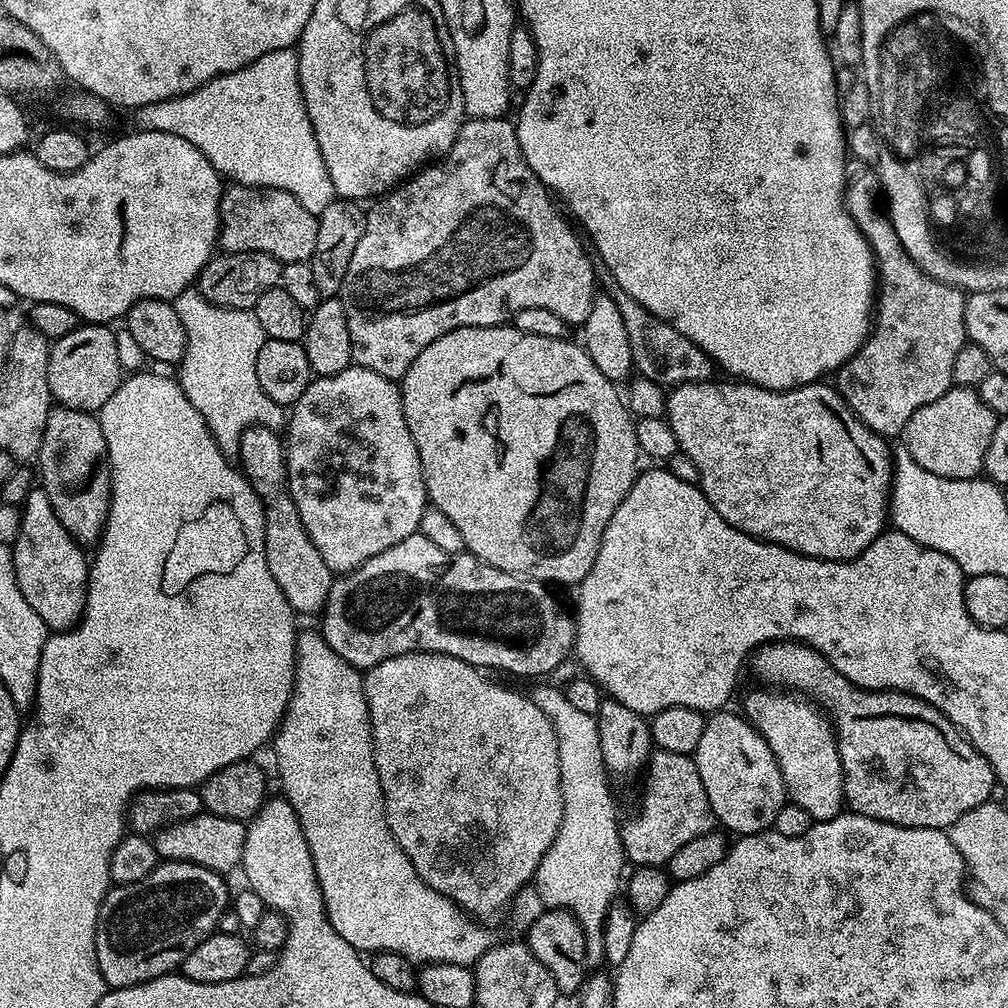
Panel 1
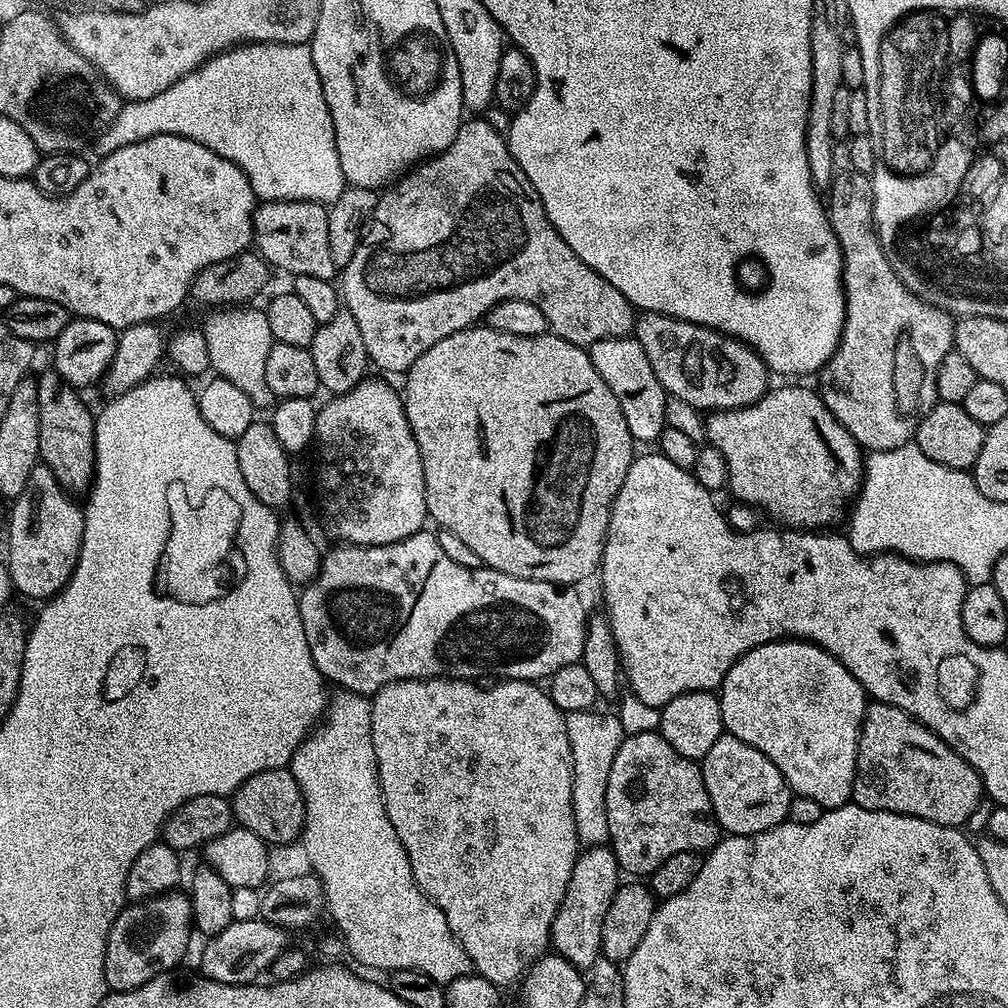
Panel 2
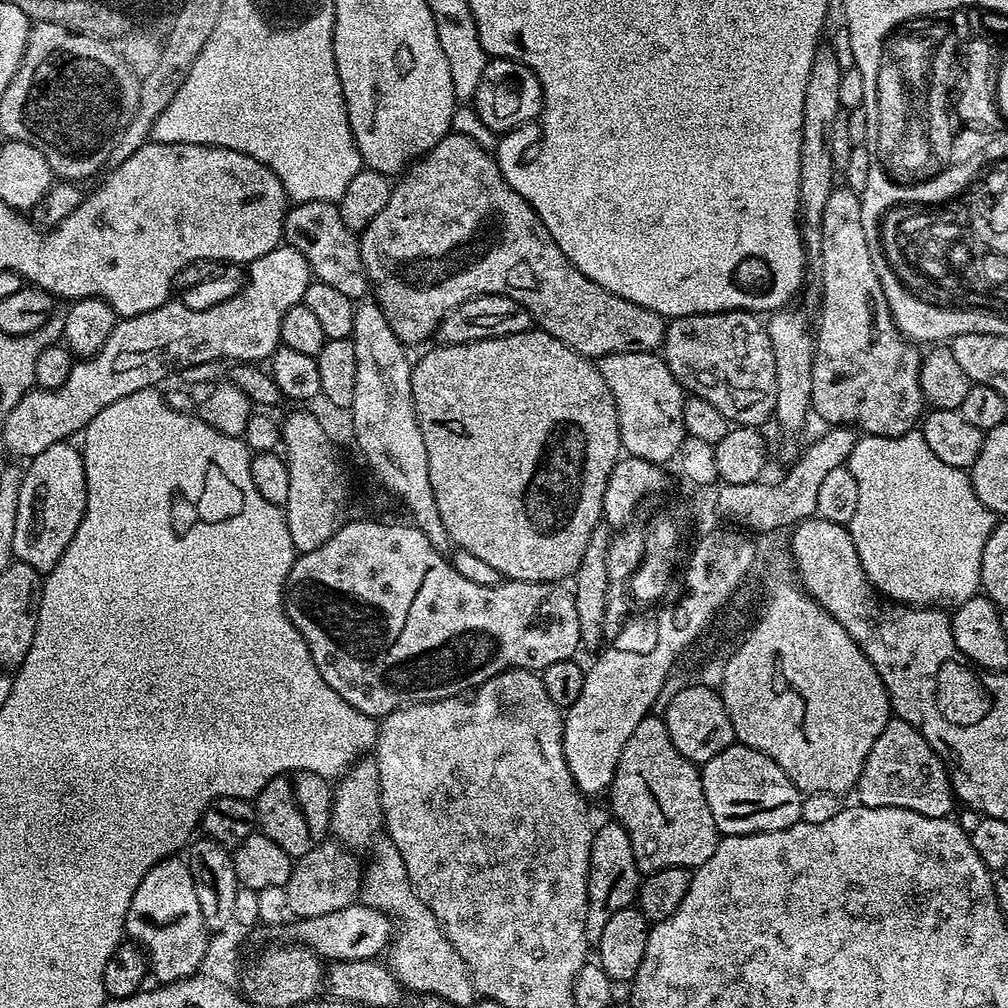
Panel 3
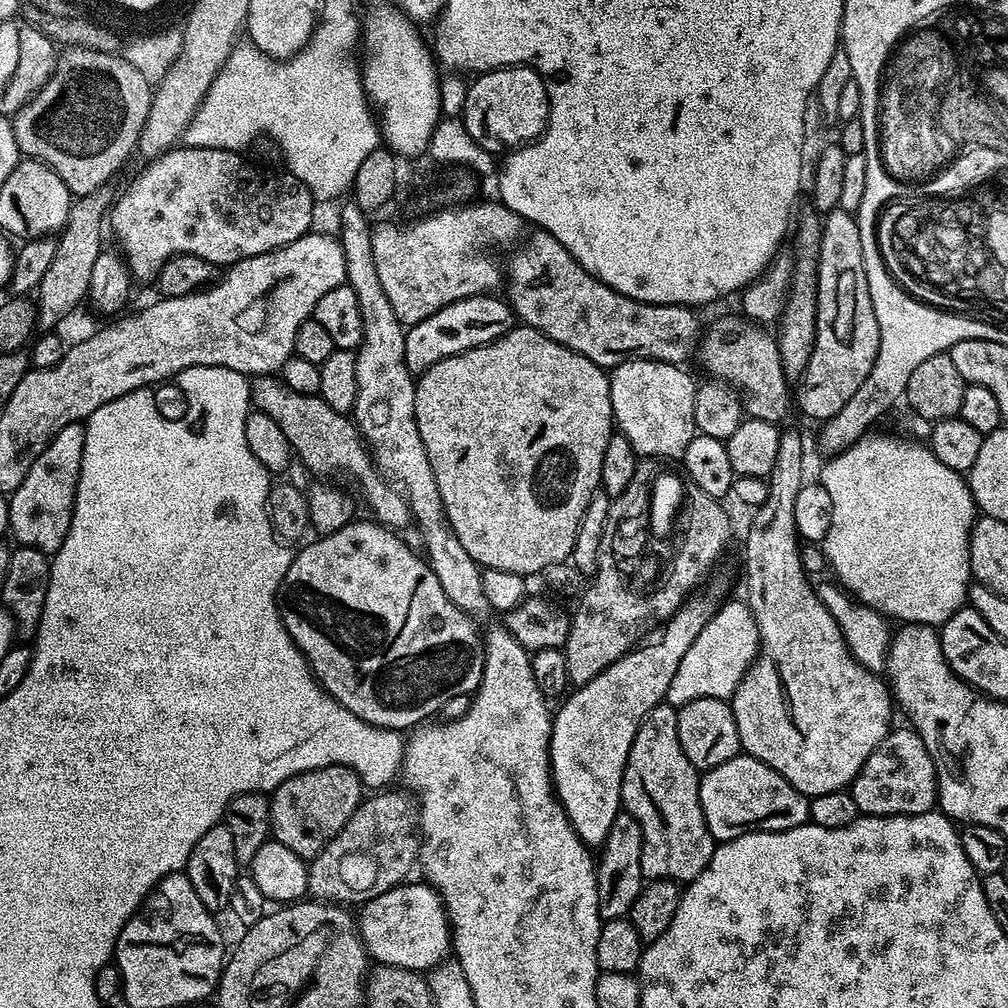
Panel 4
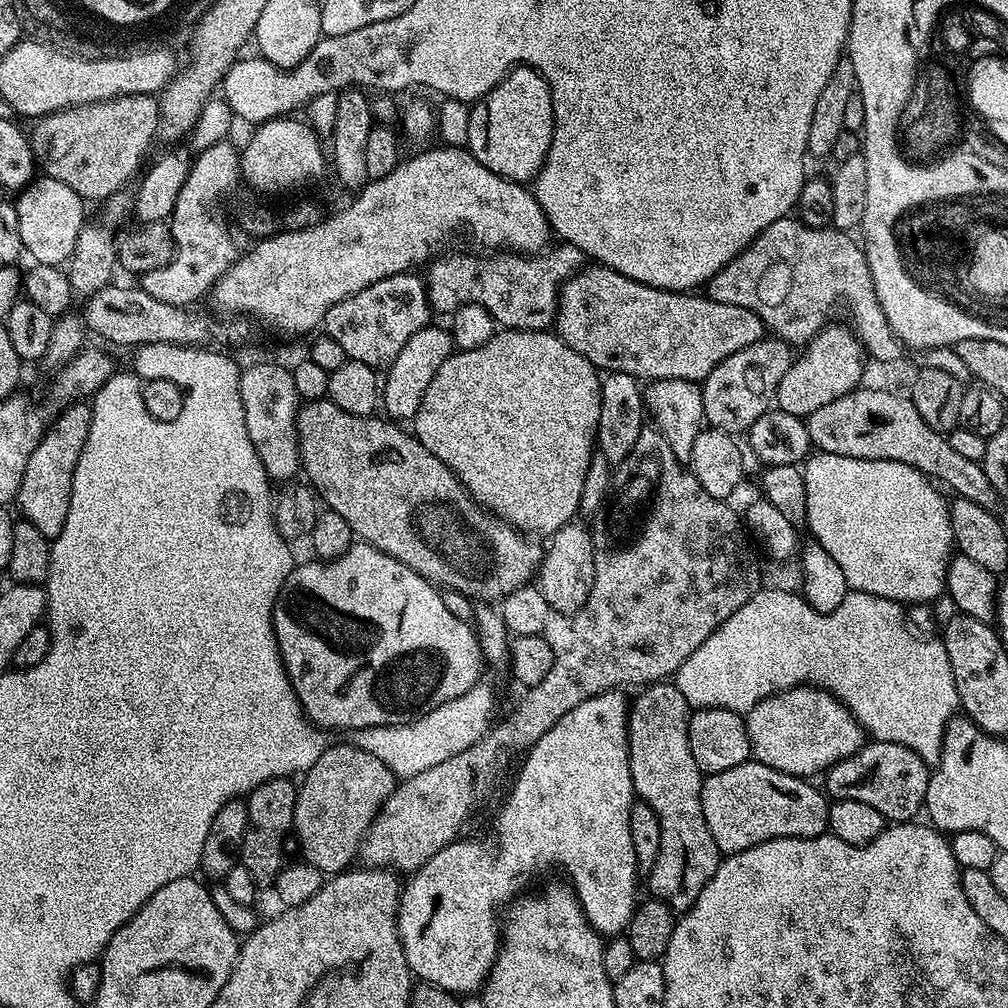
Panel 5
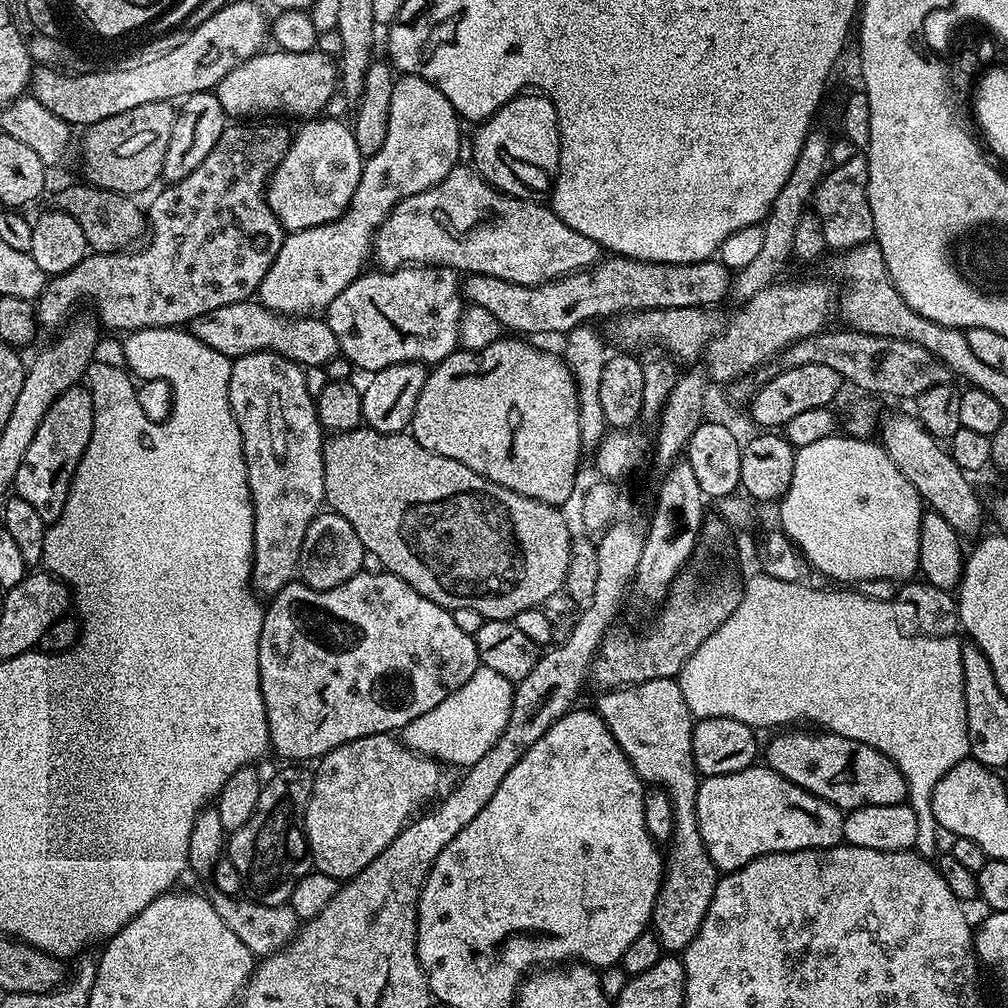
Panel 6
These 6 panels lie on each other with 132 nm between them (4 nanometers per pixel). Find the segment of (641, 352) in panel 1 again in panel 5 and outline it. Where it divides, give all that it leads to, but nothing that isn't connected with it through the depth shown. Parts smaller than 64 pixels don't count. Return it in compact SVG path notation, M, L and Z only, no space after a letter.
M861 386L852 392L842 394L842 398L834 398L834 402L826 402L826 406L818 406L814 414L806 418L808 438L813 449L838 454L842 458L862 458L863 460L889 460L902 462L906 466L914 466L923 476L939 482L949 484L956 491L955 495L962 500L969 500L982 506L988 512L996 512L1001 498L990 486L990 478L986 478L983 463L961 458L950 447L947 435L930 430L926 422L922 422L922 414L914 410L914 402L907 395L899 396L896 392L887 392L884 388L867 388Z

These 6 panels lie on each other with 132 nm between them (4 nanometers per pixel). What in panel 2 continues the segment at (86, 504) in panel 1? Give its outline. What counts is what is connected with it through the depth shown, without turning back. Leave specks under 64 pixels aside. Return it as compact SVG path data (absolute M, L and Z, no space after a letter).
M48 370L35 377L38 398L38 422L40 423L40 458L43 464L58 478L58 482L70 494L87 493L96 474L96 422L94 412L84 405L79 391L67 384L55 370Z

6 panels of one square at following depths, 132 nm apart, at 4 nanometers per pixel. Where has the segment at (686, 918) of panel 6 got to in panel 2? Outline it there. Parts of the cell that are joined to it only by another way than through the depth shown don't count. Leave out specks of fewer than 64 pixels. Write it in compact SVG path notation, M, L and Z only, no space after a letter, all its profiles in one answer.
M659 731L625 736L622 746L618 746L618 754L614 754L614 763L610 766L610 782L606 782L606 822L610 847L620 863L621 873L628 875L629 872L632 878L651 877L673 854L707 853L722 836L710 794L706 794L700 764L678 754Z

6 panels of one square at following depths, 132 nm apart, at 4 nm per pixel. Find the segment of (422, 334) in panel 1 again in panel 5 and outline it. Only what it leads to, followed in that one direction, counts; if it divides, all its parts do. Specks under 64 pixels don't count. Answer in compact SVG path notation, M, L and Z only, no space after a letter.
M585 266L560 285L560 300L556 303L556 335L561 336L582 358L605 373L630 374L641 382L654 380L691 380L702 382L730 354L765 339L764 323L742 306L714 302L704 294L671 292L626 278L612 268Z

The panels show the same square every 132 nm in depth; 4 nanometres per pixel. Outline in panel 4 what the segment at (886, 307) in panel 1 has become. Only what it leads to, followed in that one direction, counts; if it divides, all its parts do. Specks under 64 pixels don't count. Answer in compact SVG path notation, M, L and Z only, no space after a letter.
M839 207L827 213L822 220L820 257L816 260L816 341L814 342L814 350L810 354L810 362L806 366L803 376L798 381L800 389L797 392L795 389L794 392L795 407L800 407L810 419L816 420L815 422L829 420L831 416L838 414L838 410L842 410L842 406L846 406L846 402L850 402L850 398L854 398L854 390L858 390L858 386L862 386L862 382L866 382L866 378L876 361L879 345L878 318L874 318L874 306L870 306L870 290L866 290L866 270L862 270L862 238L858 238L858 222L853 213L843 212Z

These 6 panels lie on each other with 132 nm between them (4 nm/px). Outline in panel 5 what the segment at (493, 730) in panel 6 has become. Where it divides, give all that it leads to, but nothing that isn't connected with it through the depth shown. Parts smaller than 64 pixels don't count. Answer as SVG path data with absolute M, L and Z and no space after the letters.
M475 684L466 690L466 694L458 694L458 698L450 698L450 702L442 702L442 706L405 724L390 724L386 728L357 728L354 743L363 752L385 764L397 778L422 774L422 770L430 770L430 766L438 766L438 762L446 762L446 758L462 754L462 750L474 746L484 737L491 723L492 692L486 684Z

